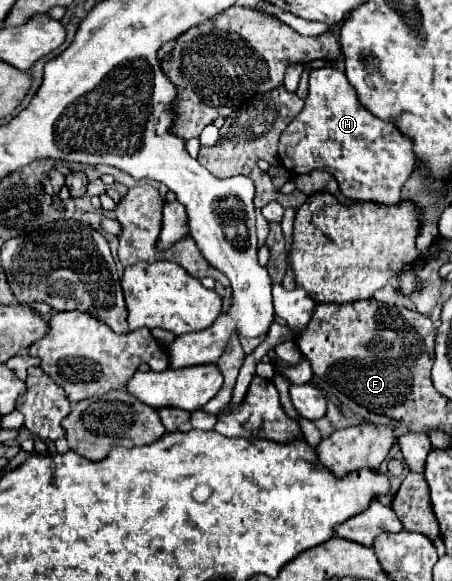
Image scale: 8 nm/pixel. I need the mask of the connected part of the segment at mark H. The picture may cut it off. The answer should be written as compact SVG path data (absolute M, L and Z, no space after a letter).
M336 67L310 71L308 97L304 101L304 109L290 121L280 137L280 163L292 175L312 171L330 173L348 199L398 203L402 185L418 165L414 141L402 135L394 123L382 121L366 111L358 95L354 95L354 87L350 87L344 71Z

